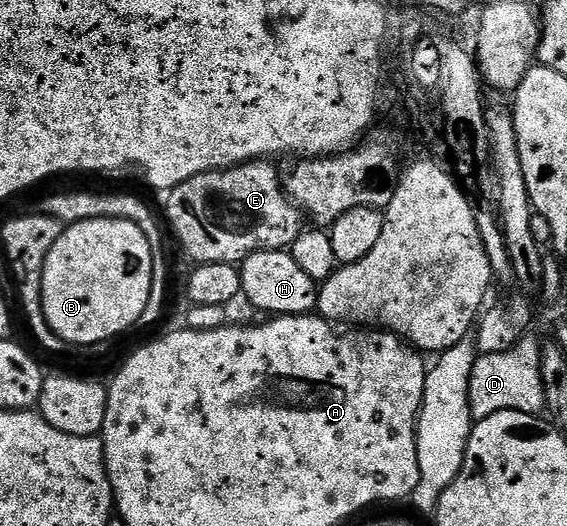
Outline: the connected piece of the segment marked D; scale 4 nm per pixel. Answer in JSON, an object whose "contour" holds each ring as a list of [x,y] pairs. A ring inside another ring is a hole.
{"contour":[[[522,337],[514,347],[495,355],[479,354],[470,374],[470,413],[475,420],[492,417],[501,411],[519,411],[538,415],[546,407],[545,389],[542,385],[542,347],[534,339]]]}

